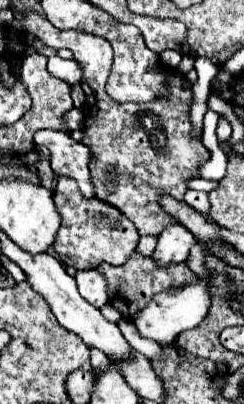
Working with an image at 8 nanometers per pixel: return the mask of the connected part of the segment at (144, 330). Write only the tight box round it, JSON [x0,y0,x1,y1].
[134,242,212,344]

